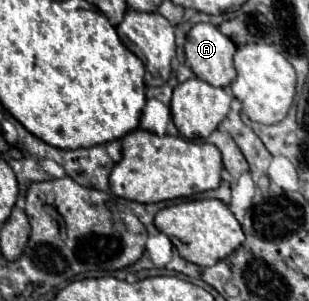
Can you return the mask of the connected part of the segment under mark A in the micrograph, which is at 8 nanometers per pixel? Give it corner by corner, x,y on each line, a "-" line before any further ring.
198,23
186,37
186,61
202,81
228,89
236,79
234,57
236,45
210,23

